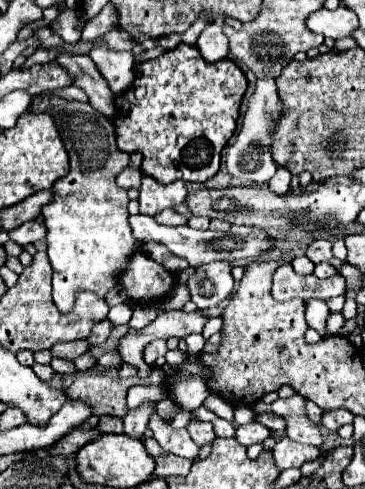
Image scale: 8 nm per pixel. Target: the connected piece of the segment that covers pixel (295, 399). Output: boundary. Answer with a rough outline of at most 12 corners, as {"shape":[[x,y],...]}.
{"shape":[[297,393],[266,405],[256,413],[281,415],[287,437],[321,447],[319,427],[305,413],[305,399]]}

